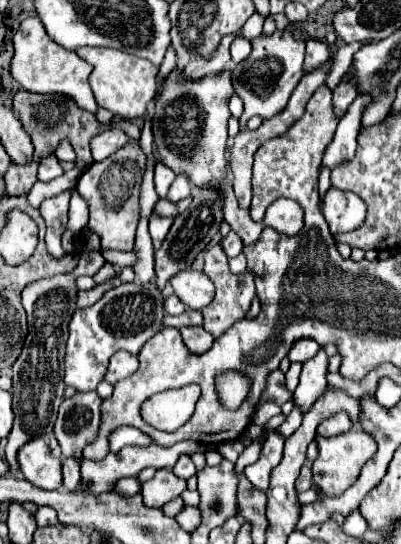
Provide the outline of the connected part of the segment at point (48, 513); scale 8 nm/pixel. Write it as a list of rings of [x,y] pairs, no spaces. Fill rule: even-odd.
[[[40,506],[34,514],[36,518],[36,524],[38,526],[50,526],[50,524],[56,524],[56,510],[50,508],[50,506]]]

